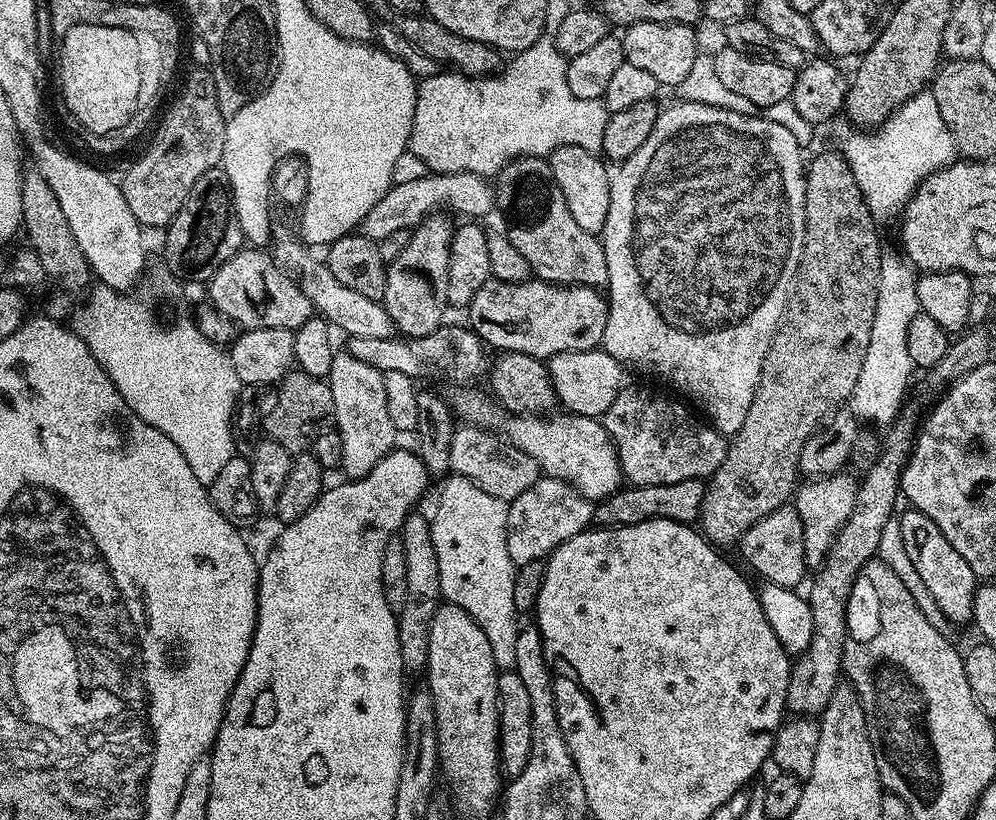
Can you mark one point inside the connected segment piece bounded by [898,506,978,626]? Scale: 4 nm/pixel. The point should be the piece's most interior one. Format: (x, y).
(952, 584)

